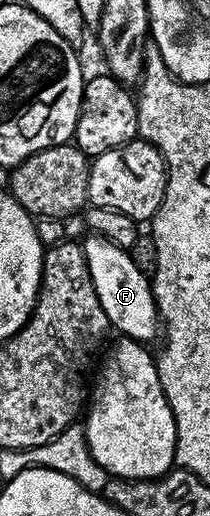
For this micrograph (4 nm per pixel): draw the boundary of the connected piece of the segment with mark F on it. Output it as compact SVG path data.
M94 234L84 237L81 243L85 262L89 266L89 278L93 278L93 290L97 290L97 298L101 301L101 310L105 310L108 325L132 340L148 342L153 339L155 331L160 331L161 321L148 273L137 270L128 249L113 246L113 242Z

